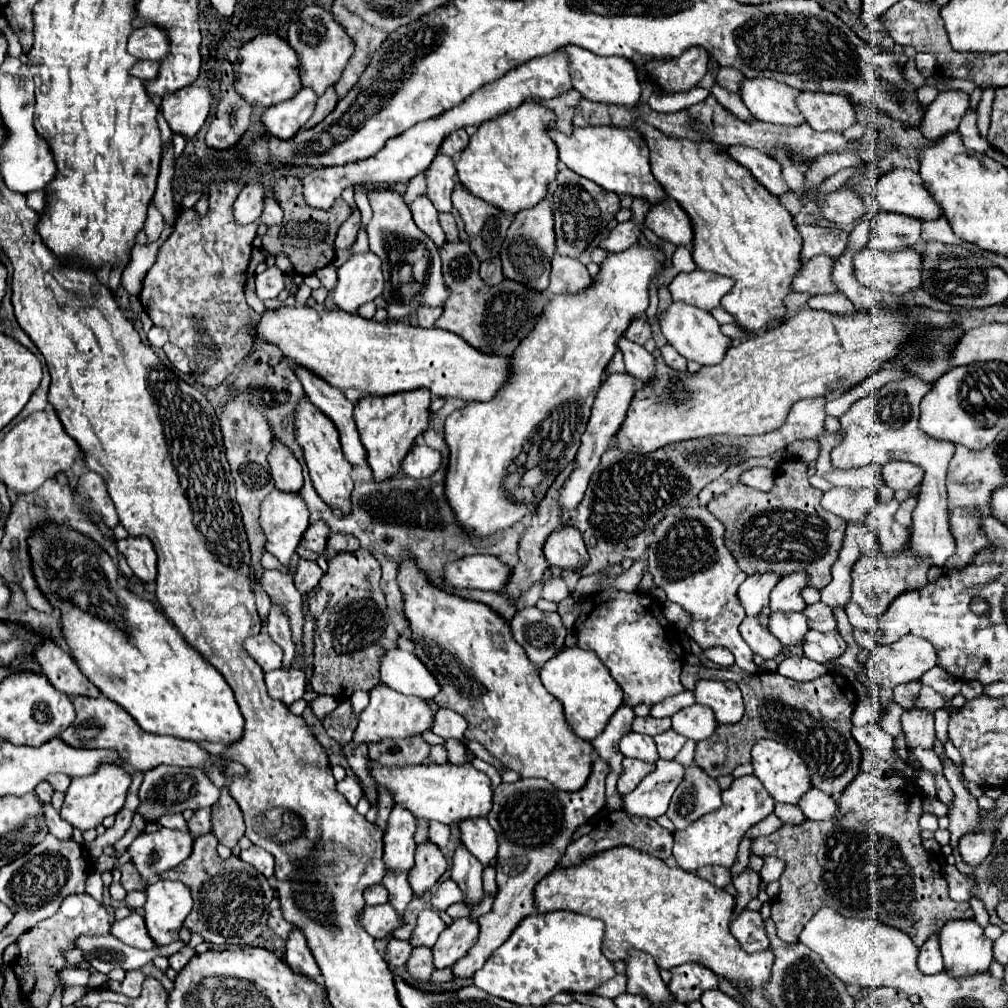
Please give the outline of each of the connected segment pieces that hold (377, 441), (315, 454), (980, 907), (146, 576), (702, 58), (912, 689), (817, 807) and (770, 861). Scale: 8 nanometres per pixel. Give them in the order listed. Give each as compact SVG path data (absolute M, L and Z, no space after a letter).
M425 390L401 392L395 396L371 396L361 398L355 404L355 424L359 430L361 444L367 452L367 464L373 470L375 482L385 482L397 474L401 474L401 462L409 454L415 444L415 438L421 436L429 426L429 404L431 394Z
M301 400L299 402L299 408L295 412L295 424L297 424L295 426L297 442L305 450L305 462L307 462L309 472L311 472L313 488L317 490L317 494L321 496L321 500L331 510L339 510L341 514L349 514L351 512L351 492L353 492L351 464L345 460L345 456L341 452L341 442L337 438L339 436L337 428L309 400Z
M972 897L969 901L972 910L974 912L974 920L983 928L985 928L989 922L990 917L987 910L984 907L983 902L978 898Z
M125 538L117 540L117 550L125 556L127 564L141 582L153 582L157 576L157 554L147 538Z
M687 48L677 58L647 62L645 70L657 80L663 92L675 94L695 88L707 74L707 62L709 54L705 48Z
M911 682L911 684L901 684L899 688L893 690L893 700L903 706L903 710L911 710L915 706L915 700L919 696L921 682Z
M811 788L811 792L807 792L807 796L803 796L803 800L799 802L799 808L803 810L803 814L809 820L831 820L839 812L837 802L831 796L827 796L825 792L819 792L815 788Z
M765 856L763 858L763 868L759 872L759 876L765 880L765 882L773 882L773 880L779 880L783 872L783 860L775 858L775 856Z

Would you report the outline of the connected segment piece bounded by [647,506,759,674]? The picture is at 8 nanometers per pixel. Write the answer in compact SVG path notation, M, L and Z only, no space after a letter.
M705 506L683 508L677 514L665 516L655 526L647 556L647 570L653 576L655 586L667 594L667 600L691 614L691 622L685 628L689 638L693 638L701 650L711 646L729 648L735 656L735 664L741 670L755 674L759 668L751 662L753 652L739 634L739 624L747 614L737 598L737 590L747 574L743 574L725 546L725 524Z

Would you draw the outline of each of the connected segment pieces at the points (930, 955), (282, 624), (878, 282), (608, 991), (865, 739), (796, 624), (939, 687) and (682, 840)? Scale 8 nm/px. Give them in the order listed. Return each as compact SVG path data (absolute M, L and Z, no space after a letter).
M933 934L917 956L917 966L923 974L937 974L943 970L943 958L939 956L939 936Z
M271 606L271 612L267 616L267 634L283 648L285 658L283 658L283 668L291 668L291 658L295 656L295 646L291 644L291 630L287 624L287 616L277 608Z
M865 246L853 256L853 270L859 284L879 290L879 292L907 294L909 290L921 286L921 254L915 252L913 248L875 250L871 246Z
M617 974L613 980L597 986L597 988L593 990L593 994L603 996L603 998L617 998L619 994L625 992L625 980L627 980L627 978L625 978L623 974Z
M867 724L861 728L853 728L853 738L861 748L873 750L879 758L891 764L891 772L901 772L903 762L893 760L893 738L881 730L879 724Z
M771 612L769 614L769 630L781 640L783 646L791 646L803 640L809 630L807 618L801 612L785 614L785 612Z
M939 666L931 668L929 672L925 672L923 678L921 678L921 682L927 684L927 686L931 686L931 688L935 688L937 692L941 692L947 700L951 700L959 692L959 688L961 688L961 684L951 674L943 672Z
M753 774L735 778L733 784L721 792L721 800L723 804L719 810L699 818L695 824L685 828L683 832L675 832L673 858L683 870L695 872L697 868L707 866L707 864L719 864L719 866L731 868L737 860L737 848L745 832L757 822L765 820L773 812L773 806L775 806L769 792L763 788L763 784L759 784L759 780Z

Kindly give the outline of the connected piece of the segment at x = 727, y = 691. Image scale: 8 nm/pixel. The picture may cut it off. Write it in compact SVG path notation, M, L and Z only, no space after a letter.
M699 680L695 700L709 706L719 724L737 724L743 718L743 698L735 682Z

